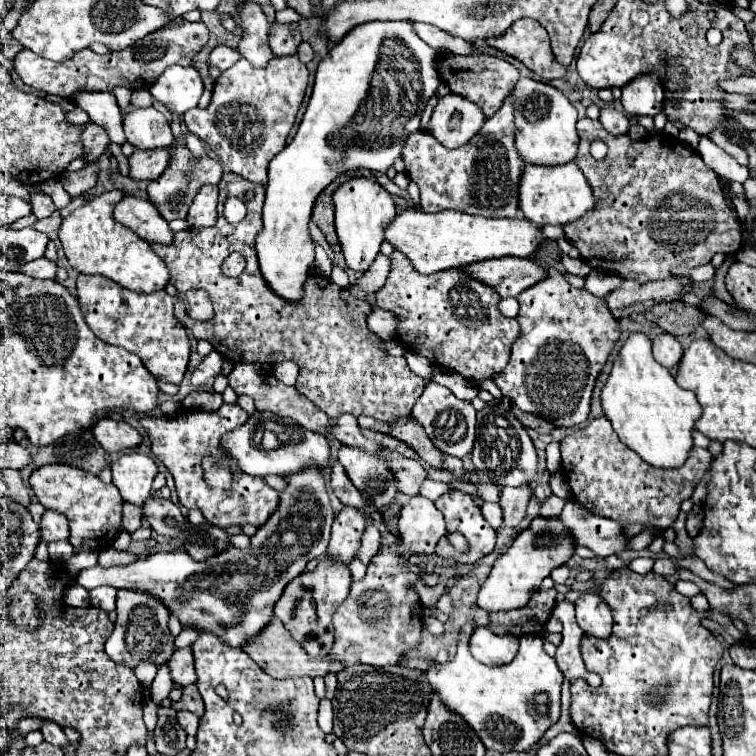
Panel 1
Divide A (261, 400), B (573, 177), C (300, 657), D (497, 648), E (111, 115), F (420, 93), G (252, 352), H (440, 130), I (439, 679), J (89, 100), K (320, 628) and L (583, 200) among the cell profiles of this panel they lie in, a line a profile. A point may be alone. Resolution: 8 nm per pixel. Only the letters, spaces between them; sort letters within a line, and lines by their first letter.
A
B L
C
D
E J
F
G
H
I
K

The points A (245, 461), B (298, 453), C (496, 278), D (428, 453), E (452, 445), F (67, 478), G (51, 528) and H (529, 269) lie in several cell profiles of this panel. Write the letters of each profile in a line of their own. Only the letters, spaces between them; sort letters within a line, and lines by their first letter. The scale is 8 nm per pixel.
A B
C H
D
E
F
G

